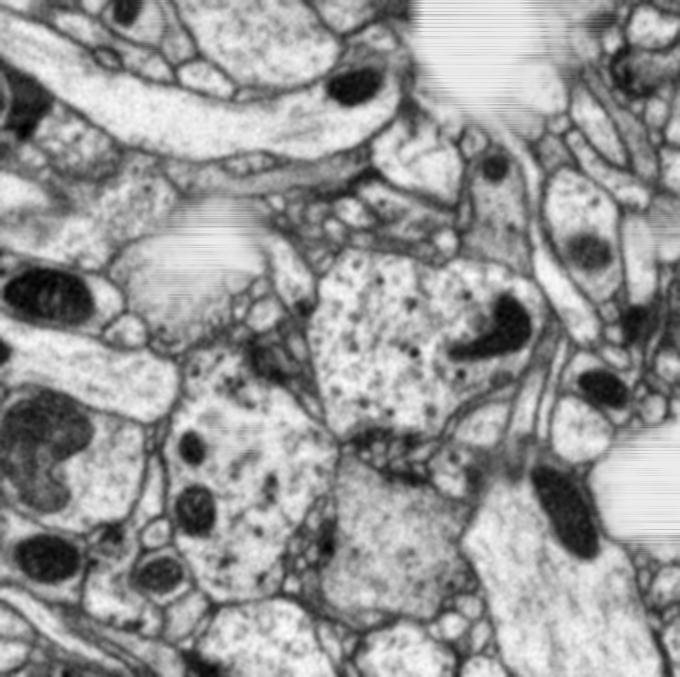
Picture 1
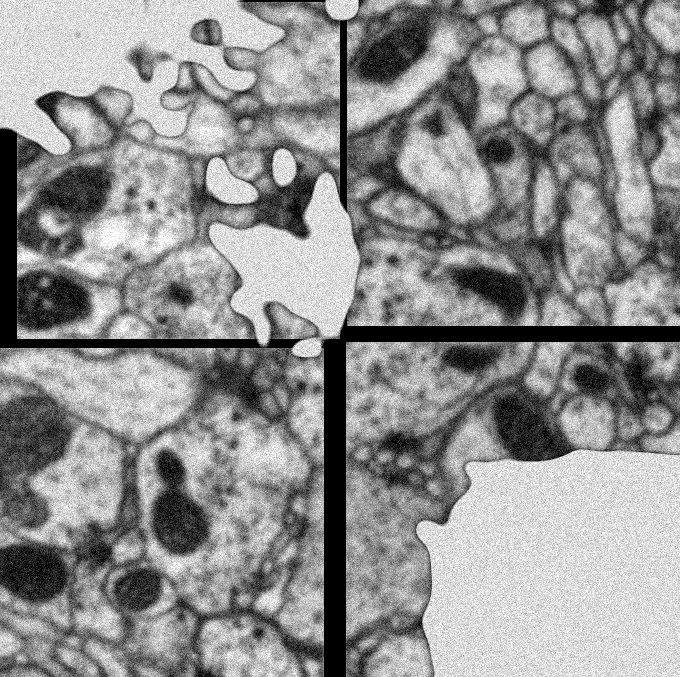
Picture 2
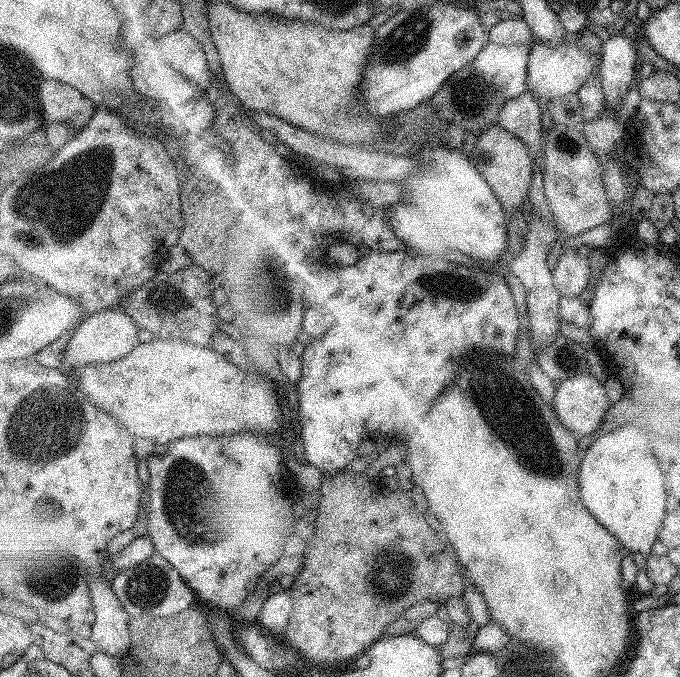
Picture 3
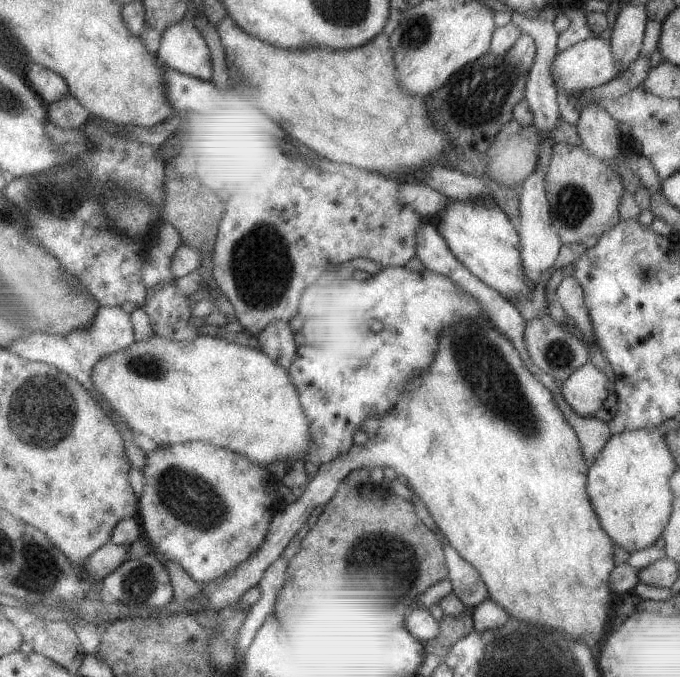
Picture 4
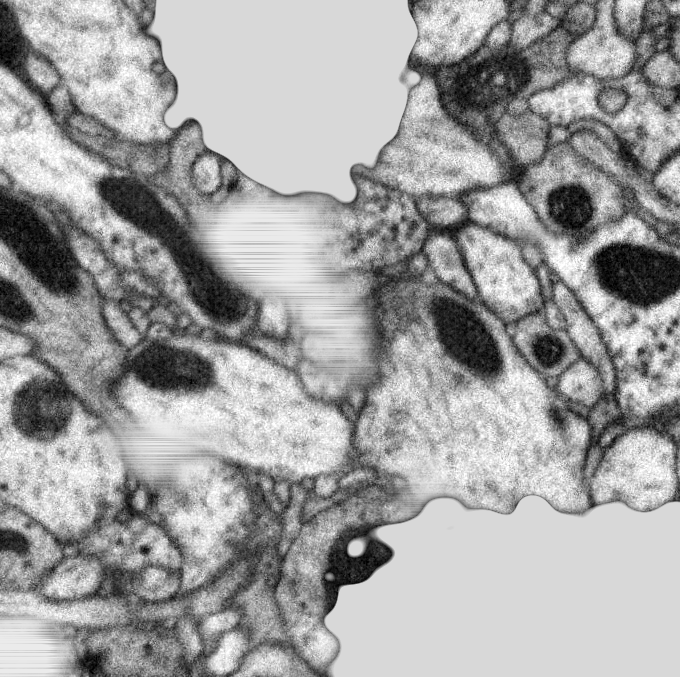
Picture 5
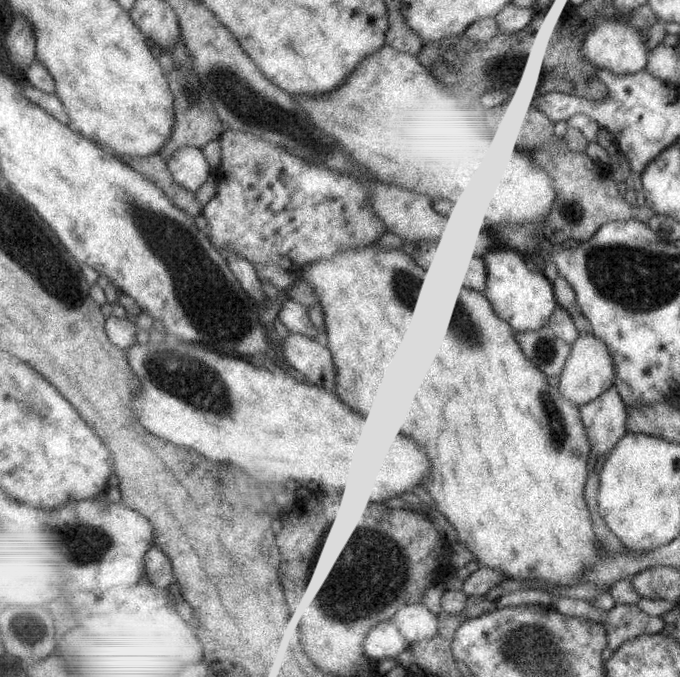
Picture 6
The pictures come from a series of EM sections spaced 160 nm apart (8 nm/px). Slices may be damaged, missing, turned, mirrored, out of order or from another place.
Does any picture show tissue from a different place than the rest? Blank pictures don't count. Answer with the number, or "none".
none

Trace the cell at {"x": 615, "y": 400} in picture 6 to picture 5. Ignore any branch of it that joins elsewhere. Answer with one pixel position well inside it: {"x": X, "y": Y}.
{"x": 584, "y": 332}

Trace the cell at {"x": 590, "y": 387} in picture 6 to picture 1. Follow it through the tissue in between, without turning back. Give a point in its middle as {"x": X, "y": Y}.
{"x": 580, "y": 434}

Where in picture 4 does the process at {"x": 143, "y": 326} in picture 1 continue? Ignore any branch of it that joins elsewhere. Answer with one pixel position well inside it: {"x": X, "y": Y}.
{"x": 114, "y": 331}

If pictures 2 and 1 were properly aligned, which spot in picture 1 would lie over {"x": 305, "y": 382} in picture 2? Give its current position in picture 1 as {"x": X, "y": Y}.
{"x": 322, "y": 373}

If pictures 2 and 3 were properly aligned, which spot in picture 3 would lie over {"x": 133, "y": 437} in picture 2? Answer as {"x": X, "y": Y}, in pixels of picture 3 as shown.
{"x": 154, "y": 433}

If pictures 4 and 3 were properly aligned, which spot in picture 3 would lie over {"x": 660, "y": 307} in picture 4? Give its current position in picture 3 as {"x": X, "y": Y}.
{"x": 656, "y": 302}

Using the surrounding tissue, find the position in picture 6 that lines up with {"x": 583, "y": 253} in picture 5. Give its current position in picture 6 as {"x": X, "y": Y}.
{"x": 588, "y": 255}

